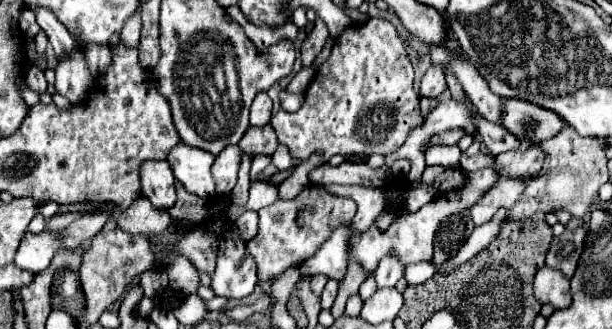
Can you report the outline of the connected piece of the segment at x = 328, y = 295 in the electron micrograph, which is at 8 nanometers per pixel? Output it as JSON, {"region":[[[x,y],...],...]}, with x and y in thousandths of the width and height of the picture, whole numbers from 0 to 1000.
{"region":[[[539,845],[529,869],[529,888],[526,888],[526,936],[542,936],[546,924],[546,906],[549,906],[549,888],[552,888],[552,857],[546,845]]]}

